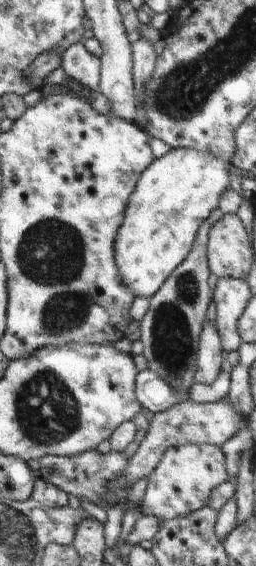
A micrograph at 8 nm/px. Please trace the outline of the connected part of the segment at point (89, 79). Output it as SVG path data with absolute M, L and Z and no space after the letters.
M82 42L68 46L60 56L60 68L66 72L66 78L86 86L88 90L98 90L100 82L100 58L90 56L84 50Z

